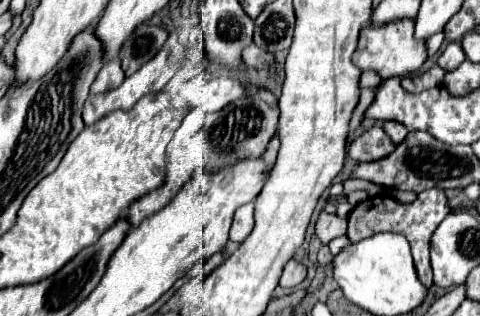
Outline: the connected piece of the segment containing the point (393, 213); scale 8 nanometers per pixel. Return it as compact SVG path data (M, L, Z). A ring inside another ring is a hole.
M432 188L424 190L410 204L402 204L396 198L380 194L380 196L368 198L354 206L354 210L348 216L348 234L346 236L350 238L350 242L358 242L360 238L368 238L378 232L396 232L396 234L406 236L412 246L412 256L414 256L414 266L416 266L418 278L426 288L430 288L432 286L432 268L430 268L428 244L430 244L432 232L436 230L436 226L444 220L444 216L448 212L450 212L450 206L448 206L448 200L442 190L432 190Z

